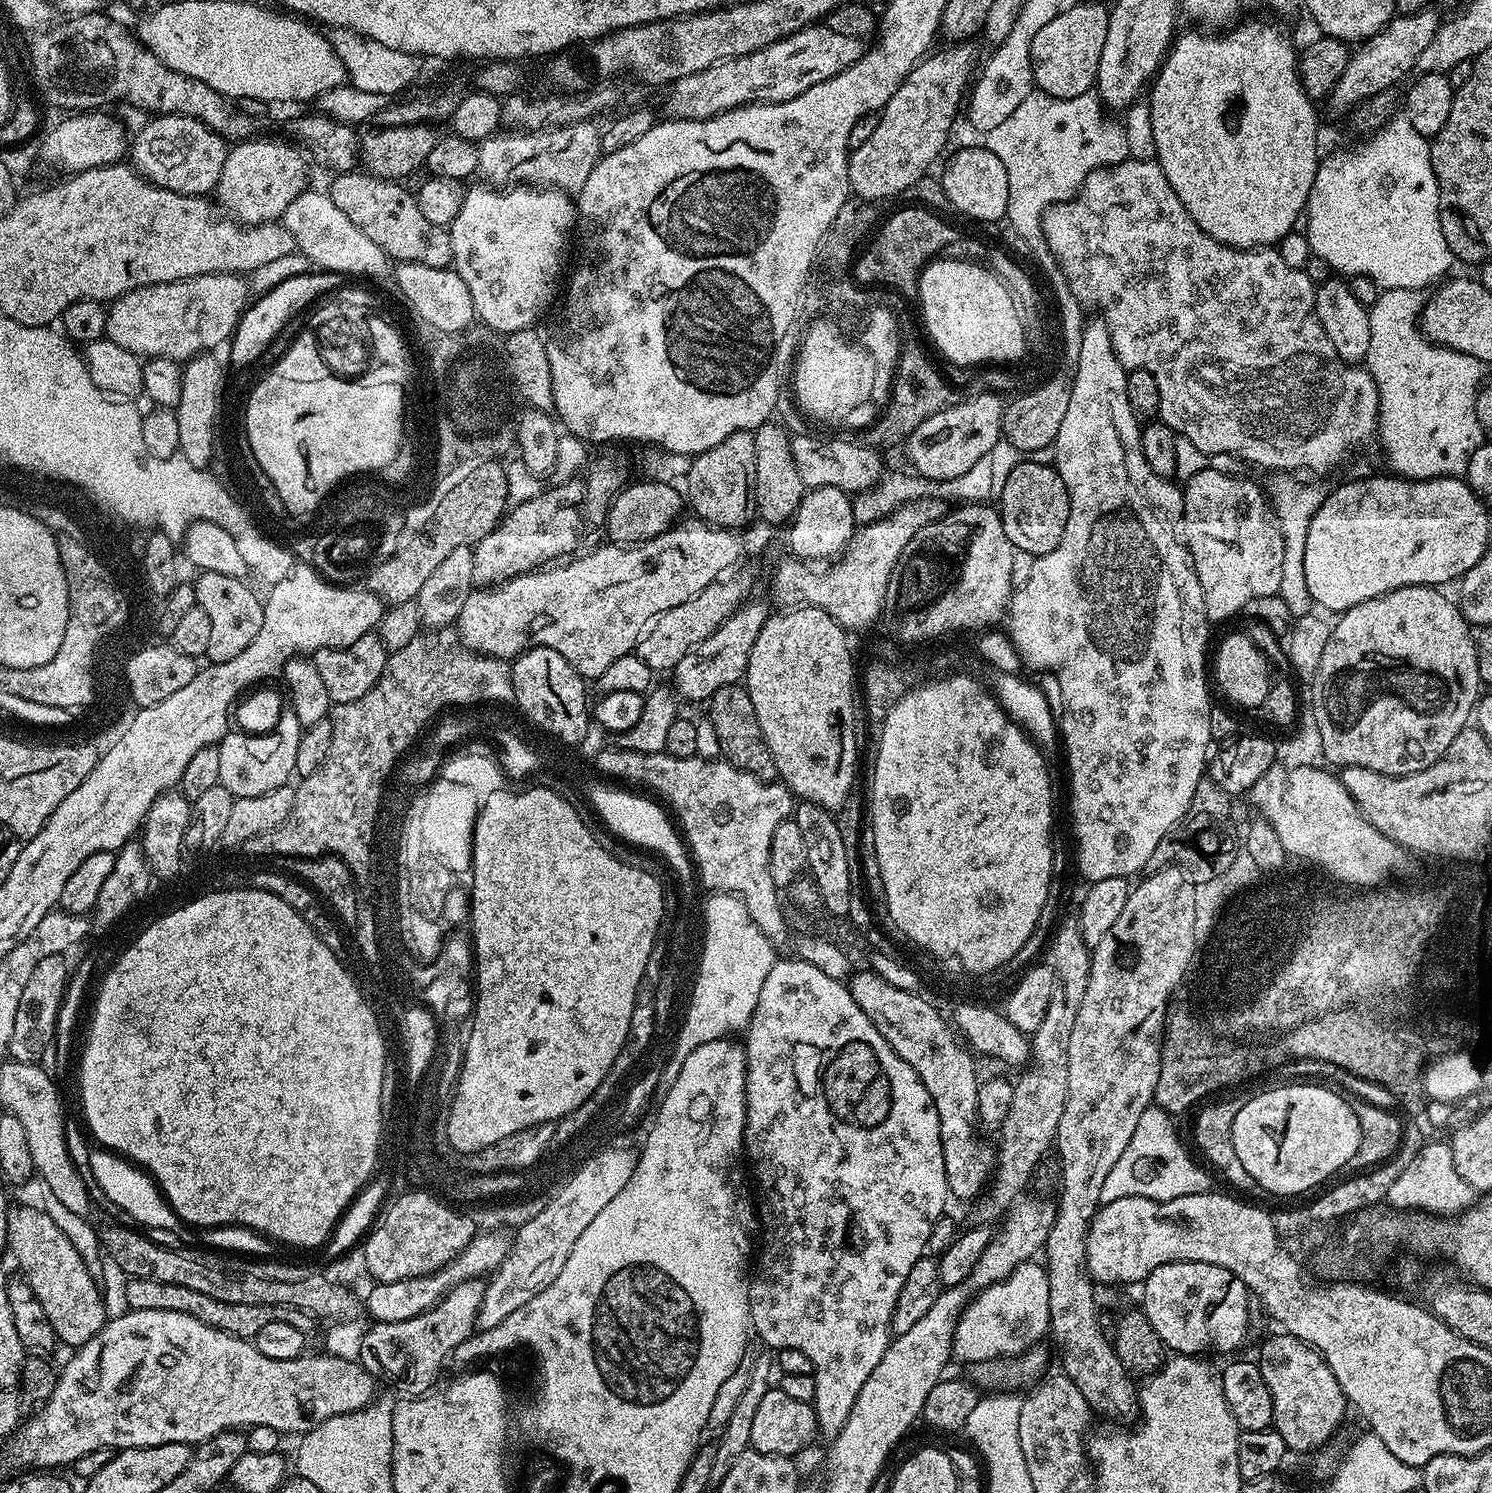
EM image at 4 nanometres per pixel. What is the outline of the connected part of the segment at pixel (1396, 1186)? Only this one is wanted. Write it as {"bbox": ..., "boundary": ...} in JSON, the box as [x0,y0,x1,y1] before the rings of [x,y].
{"bbox":[1386,1142,1474,1214],"boundary":[[[1425,1142],[1417,1157],[1391,1183],[1386,1200],[1396,1210],[1431,1210],[1436,1214],[1456,1214],[1473,1203],[1474,1190],[1454,1167],[1451,1143]]]}

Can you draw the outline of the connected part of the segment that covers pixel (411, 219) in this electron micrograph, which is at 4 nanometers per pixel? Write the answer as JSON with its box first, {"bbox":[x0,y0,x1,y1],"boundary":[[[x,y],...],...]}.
{"bbox":[327,170,452,268],"boundary":[[[364,170],[341,172],[333,175],[331,179],[332,188],[329,187],[327,193],[334,202],[334,206],[338,206],[338,210],[342,210],[342,214],[346,214],[346,218],[350,218],[350,222],[354,222],[354,226],[358,226],[358,230],[362,230],[362,234],[366,234],[366,238],[370,238],[370,242],[374,242],[374,246],[381,248],[393,261],[402,264],[434,266],[435,268],[447,268],[452,264],[452,243],[449,229],[426,219],[422,215],[422,210],[418,210],[415,195],[411,191],[407,192],[403,188],[405,186],[403,183],[384,180],[382,177],[373,176]]]}

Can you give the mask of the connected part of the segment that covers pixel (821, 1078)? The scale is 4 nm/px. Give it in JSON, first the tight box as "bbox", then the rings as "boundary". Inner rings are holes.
{"bbox":[743,958,950,1437],"boundary":[[[793,958],[793,960],[777,959],[772,965],[770,974],[766,974],[766,982],[762,982],[762,990],[758,994],[758,1004],[754,1006],[754,1014],[750,1018],[743,1037],[744,1053],[748,1069],[746,1070],[746,1126],[744,1127],[744,1150],[746,1160],[752,1163],[752,1172],[756,1175],[758,1192],[758,1208],[761,1213],[772,1216],[763,1221],[764,1245],[759,1245],[758,1259],[748,1285],[748,1318],[753,1333],[760,1335],[764,1344],[773,1350],[789,1348],[802,1350],[812,1363],[812,1371],[816,1378],[812,1407],[816,1409],[816,1423],[819,1431],[835,1437],[840,1427],[846,1422],[854,1402],[858,1398],[858,1390],[866,1386],[866,1378],[882,1362],[882,1354],[886,1354],[888,1345],[894,1339],[892,1331],[892,1315],[898,1302],[898,1294],[909,1287],[912,1271],[925,1255],[930,1238],[930,1230],[940,1216],[945,1215],[944,1203],[950,1200],[946,1166],[942,1158],[942,1138],[938,1126],[938,1110],[934,1110],[934,1102],[922,1086],[922,1078],[910,1070],[898,1054],[874,1030],[874,1022],[862,1014],[862,1006],[854,1002],[847,983],[829,978],[822,974],[818,966],[810,962]]]}

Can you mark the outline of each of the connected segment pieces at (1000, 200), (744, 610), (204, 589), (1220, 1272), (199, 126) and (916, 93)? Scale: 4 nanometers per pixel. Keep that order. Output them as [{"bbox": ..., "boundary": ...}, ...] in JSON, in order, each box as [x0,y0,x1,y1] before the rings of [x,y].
[{"bbox":[939,148,1010,224],"boundary":[[[960,148],[952,157],[947,157],[948,165],[944,168],[944,176],[939,177],[940,185],[946,190],[946,198],[950,198],[952,208],[972,220],[985,220],[992,224],[995,220],[1003,221],[1008,214],[1008,195],[1010,186],[1006,178],[1006,166],[989,148]]]},{"bbox":[671,600,770,702],"boundary":[[[751,600],[741,604],[727,620],[722,622],[722,626],[718,626],[718,630],[714,630],[714,634],[710,634],[710,638],[706,638],[689,650],[686,658],[682,658],[682,662],[678,662],[672,669],[671,683],[681,701],[707,702],[719,688],[729,689],[745,679],[750,662],[750,650],[754,650],[754,641],[758,639],[758,634],[770,615],[766,601]]]},{"bbox":[194,572,264,664],"boundary":[[[200,572],[194,580],[198,606],[206,610],[210,618],[210,642],[206,653],[207,659],[213,664],[230,662],[258,638],[258,630],[262,626],[264,605],[261,597],[256,597],[254,589],[248,582],[234,578],[230,574],[214,574]]]},{"bbox":[1143,1260,1248,1356],"boundary":[[[1185,1260],[1158,1266],[1143,1281],[1143,1288],[1143,1314],[1165,1349],[1173,1353],[1196,1356],[1232,1352],[1248,1336],[1248,1287],[1222,1266]]]},{"bbox":[130,114,230,196],"boundary":[[[156,114],[130,144],[130,158],[137,172],[159,188],[183,196],[208,196],[222,178],[230,147],[210,126],[189,116]]]},{"bbox":[848,42,976,202],"boundary":[[[956,42],[944,46],[948,48],[941,52],[925,55],[904,79],[902,86],[894,90],[894,98],[890,98],[878,113],[880,121],[874,134],[870,134],[862,146],[851,149],[848,187],[853,197],[879,202],[899,192],[907,193],[914,182],[929,175],[931,168],[928,167],[940,155],[945,155],[944,147],[948,144],[956,111],[959,108],[961,111],[974,76],[972,67],[976,64],[976,52],[972,46],[968,42]]]}]

